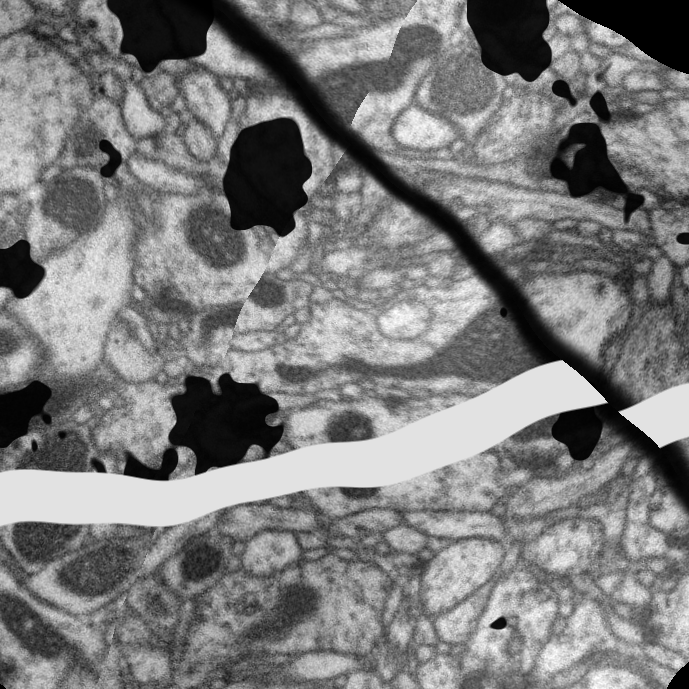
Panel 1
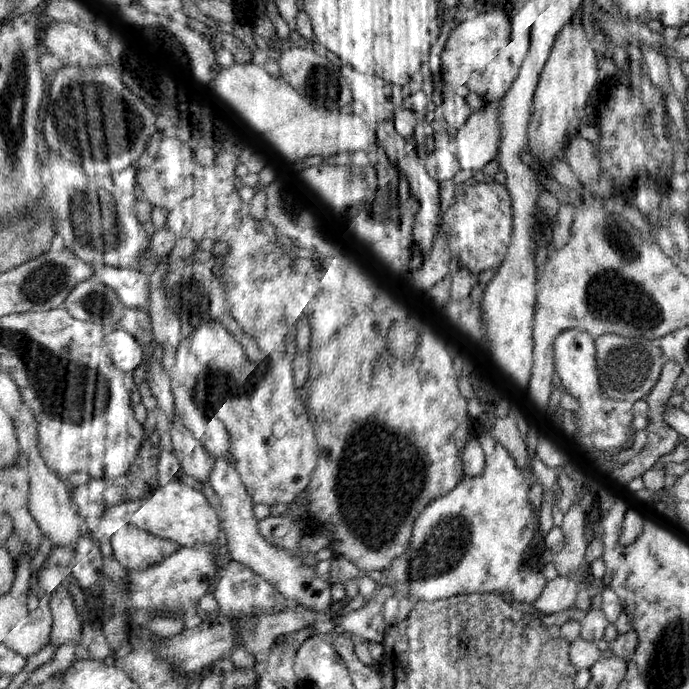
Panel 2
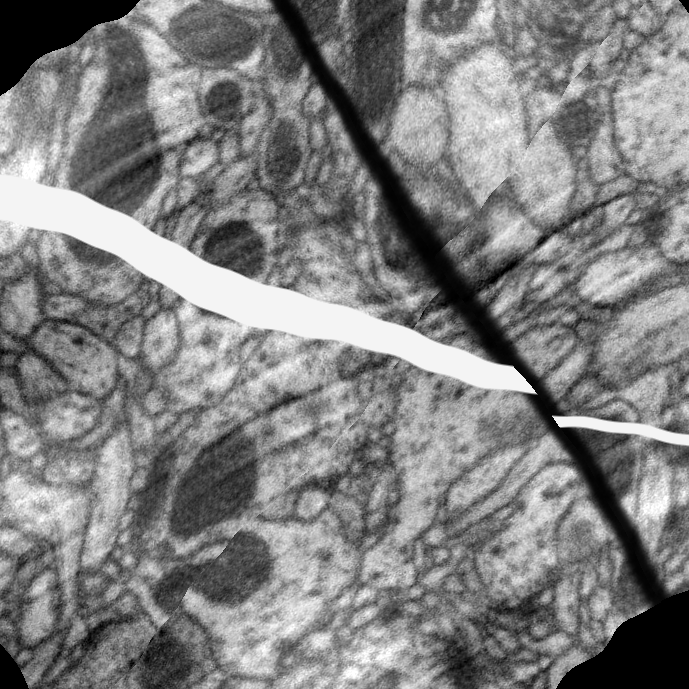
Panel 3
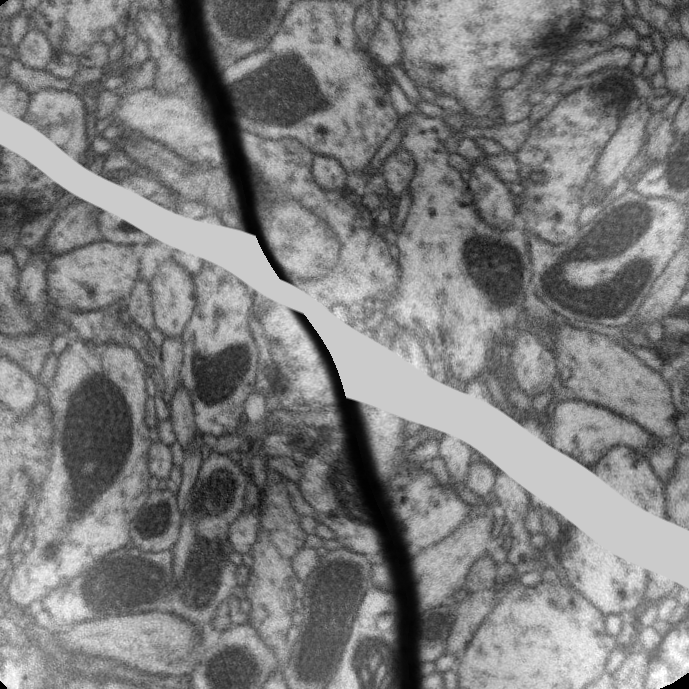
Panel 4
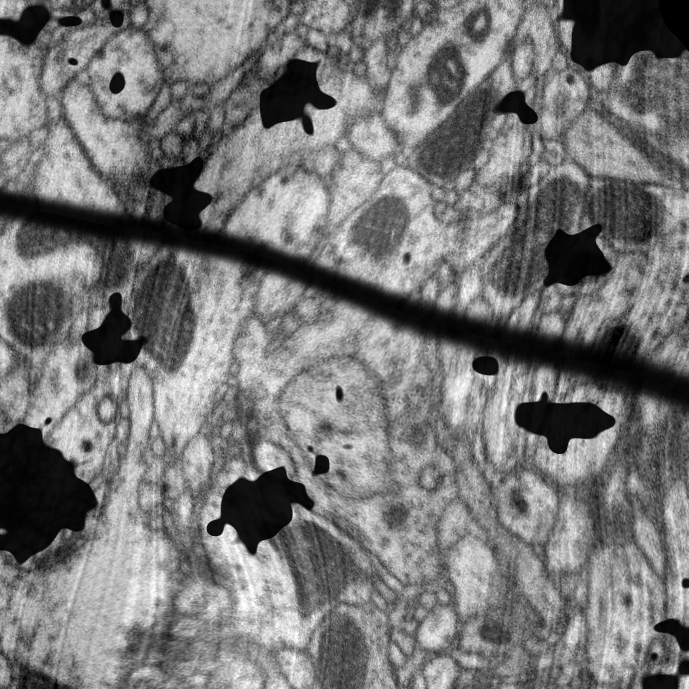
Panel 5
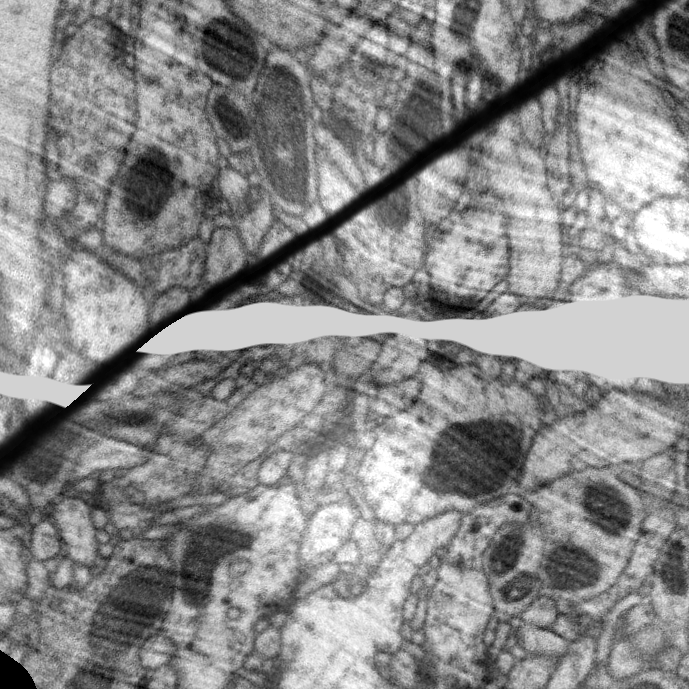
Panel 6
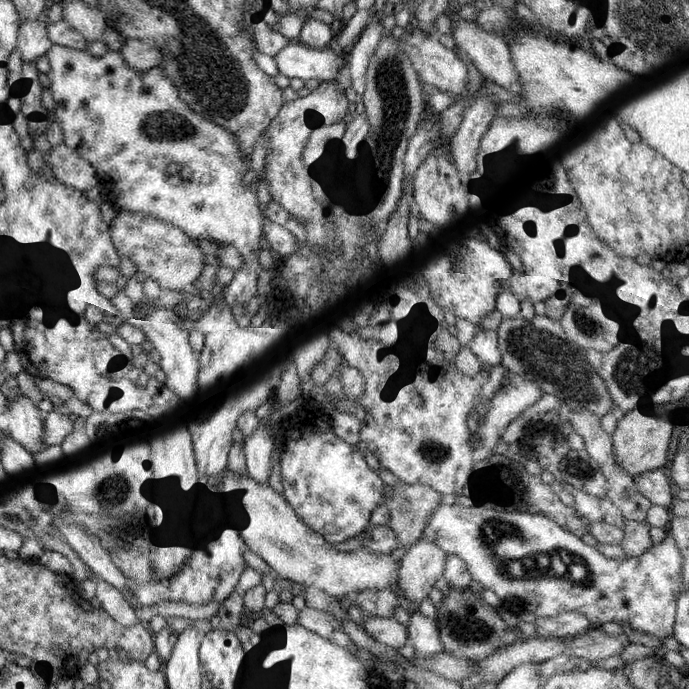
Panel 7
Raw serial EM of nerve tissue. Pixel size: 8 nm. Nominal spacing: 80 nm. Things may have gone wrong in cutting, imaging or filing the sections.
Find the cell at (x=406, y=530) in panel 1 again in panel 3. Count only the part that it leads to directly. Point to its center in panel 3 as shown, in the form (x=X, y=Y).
(x=128, y=340)

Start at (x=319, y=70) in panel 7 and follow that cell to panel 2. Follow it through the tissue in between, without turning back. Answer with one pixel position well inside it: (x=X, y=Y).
(x=297, y=582)

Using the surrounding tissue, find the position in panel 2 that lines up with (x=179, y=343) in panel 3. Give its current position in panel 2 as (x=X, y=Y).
(x=239, y=442)

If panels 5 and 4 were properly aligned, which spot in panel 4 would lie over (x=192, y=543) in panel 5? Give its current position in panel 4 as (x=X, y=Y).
(x=392, y=86)

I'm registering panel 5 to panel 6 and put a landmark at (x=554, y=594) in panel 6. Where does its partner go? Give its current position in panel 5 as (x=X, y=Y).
(x=19, y=358)

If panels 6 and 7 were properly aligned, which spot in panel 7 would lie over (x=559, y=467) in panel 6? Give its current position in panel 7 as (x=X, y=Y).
(x=164, y=460)

